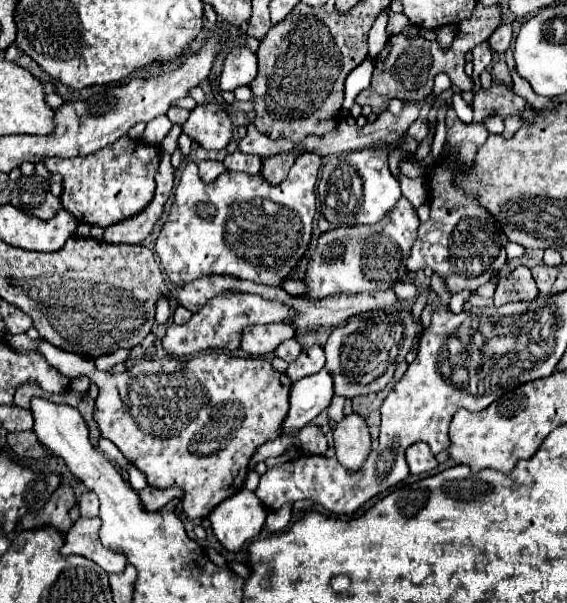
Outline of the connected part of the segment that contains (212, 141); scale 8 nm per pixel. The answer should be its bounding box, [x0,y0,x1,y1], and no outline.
[182,103,232,151]

